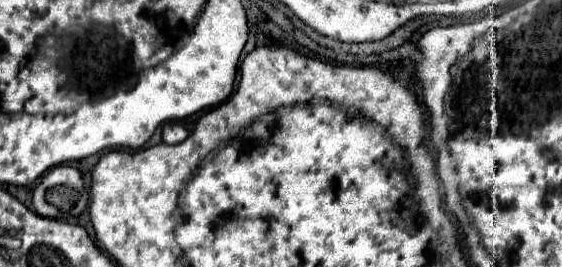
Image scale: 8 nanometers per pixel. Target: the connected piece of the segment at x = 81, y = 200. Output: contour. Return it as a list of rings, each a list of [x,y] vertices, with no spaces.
[[[73,166],[51,168],[33,192],[33,208],[39,216],[65,220],[87,208],[87,190],[81,172]]]

